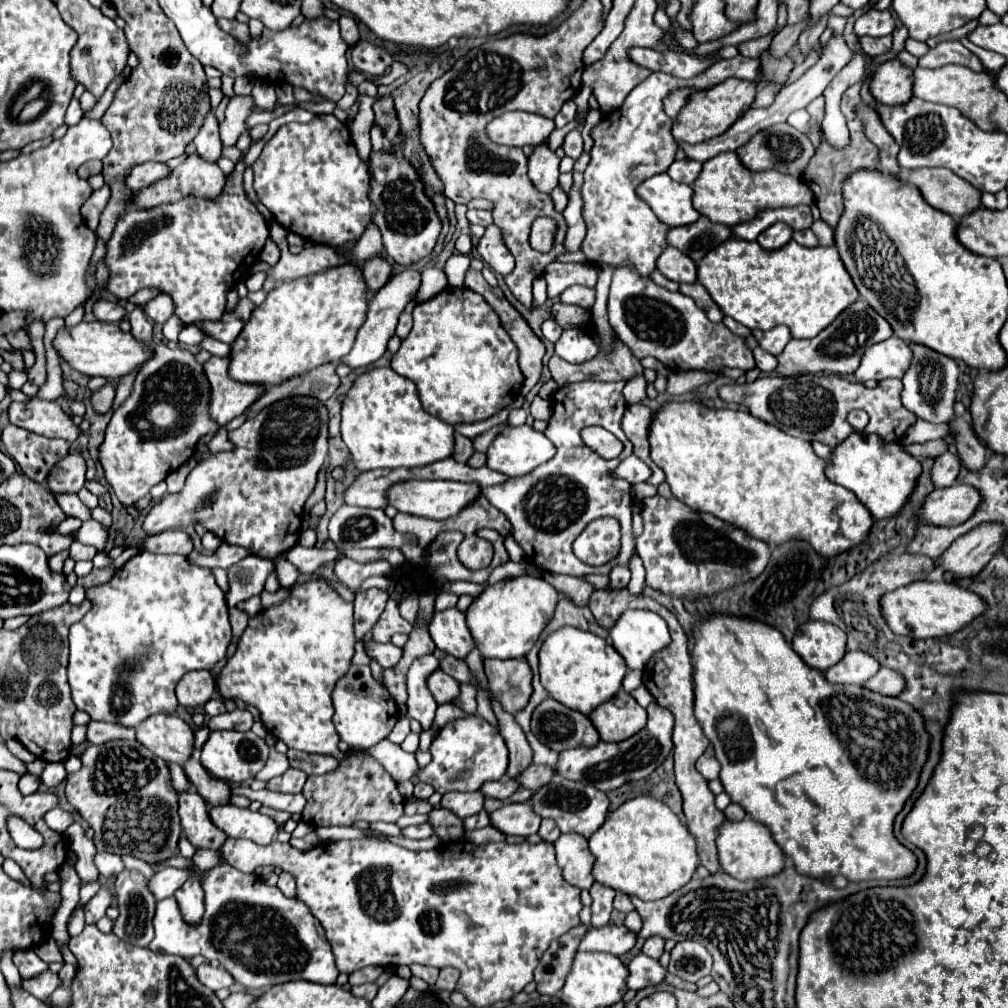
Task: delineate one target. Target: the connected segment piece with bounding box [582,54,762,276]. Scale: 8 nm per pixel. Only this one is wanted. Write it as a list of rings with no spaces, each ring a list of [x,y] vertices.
[[[742,55],[731,59],[722,59],[710,66],[706,72],[694,76],[692,80],[680,80],[664,72],[652,72],[642,84],[638,84],[624,100],[624,104],[602,116],[602,120],[592,128],[590,136],[594,140],[590,152],[590,164],[584,172],[582,198],[584,208],[582,216],[588,226],[588,234],[582,242],[582,252],[588,262],[600,264],[606,262],[614,268],[628,264],[636,268],[642,276],[650,276],[656,268],[658,256],[664,252],[666,234],[670,226],[662,224],[656,214],[650,210],[640,196],[636,196],[638,184],[652,178],[654,174],[662,174],[674,162],[676,142],[672,136],[672,122],[664,110],[662,100],[668,92],[684,86],[700,86],[712,88],[722,80],[738,77],[744,80],[758,80],[760,60],[752,60]]]

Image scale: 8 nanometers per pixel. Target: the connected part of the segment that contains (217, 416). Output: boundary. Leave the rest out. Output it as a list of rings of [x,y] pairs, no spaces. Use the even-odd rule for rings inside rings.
[[[214,356],[202,364],[210,382],[210,418],[220,426],[244,414],[250,408],[250,404],[264,392],[264,388],[260,386],[238,384],[230,380],[226,366],[226,358]]]

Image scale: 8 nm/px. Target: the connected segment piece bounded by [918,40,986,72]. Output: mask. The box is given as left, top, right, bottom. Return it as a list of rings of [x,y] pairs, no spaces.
[[[944,40],[944,42],[936,44],[918,62],[920,68],[940,68],[940,66],[946,66],[946,64],[960,64],[960,66],[966,66],[974,72],[986,70],[982,66],[980,58],[976,54],[972,54],[968,48],[964,48],[958,40]]]

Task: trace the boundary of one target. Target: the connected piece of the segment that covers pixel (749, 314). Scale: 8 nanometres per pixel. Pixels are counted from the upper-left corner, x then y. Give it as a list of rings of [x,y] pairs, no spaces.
[[[730,238],[700,260],[698,282],[708,290],[708,294],[720,306],[720,310],[726,316],[732,316],[736,322],[752,330],[754,328],[770,330],[774,326],[784,324],[790,328],[790,334],[796,340],[814,338],[818,332],[830,326],[844,308],[848,308],[858,300],[858,290],[854,288],[854,282],[850,280],[850,274],[846,272],[846,268],[842,268],[842,260],[834,246],[806,248],[794,240],[790,240],[780,250],[764,250],[756,242]]]

